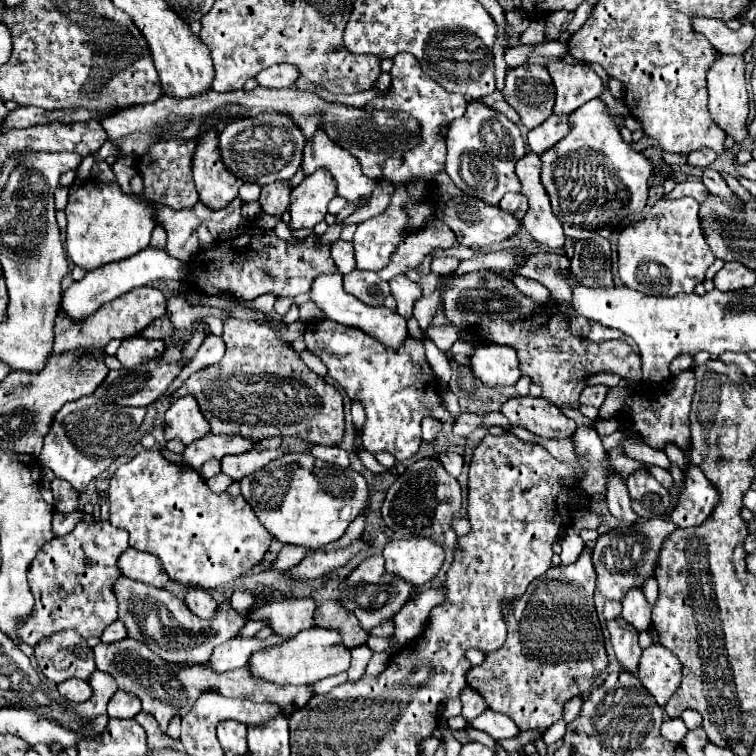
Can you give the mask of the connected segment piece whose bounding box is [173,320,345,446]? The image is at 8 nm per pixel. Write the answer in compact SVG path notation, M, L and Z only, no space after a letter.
M227 320L223 326L223 340L227 344L223 360L191 374L173 392L193 394L197 404L211 404L211 408L205 408L205 416L211 424L213 434L241 434L253 440L263 440L267 436L301 436L309 442L317 442L323 446L333 446L343 438L345 418L341 392L335 386L325 384L319 374L309 370L295 352L295 348L281 342L269 326L257 322Z

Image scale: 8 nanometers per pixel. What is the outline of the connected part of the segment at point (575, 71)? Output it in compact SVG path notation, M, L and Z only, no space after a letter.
M551 60L547 70L557 88L555 114L571 114L603 92L601 78L589 66L571 66L563 60Z

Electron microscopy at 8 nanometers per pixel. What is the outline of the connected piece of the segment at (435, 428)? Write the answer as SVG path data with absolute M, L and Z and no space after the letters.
M433 418L423 420L423 442L433 442L441 430L441 424Z

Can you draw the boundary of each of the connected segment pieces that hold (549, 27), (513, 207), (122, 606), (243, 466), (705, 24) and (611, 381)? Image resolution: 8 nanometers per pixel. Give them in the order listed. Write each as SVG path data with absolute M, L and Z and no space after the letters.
M561 10L561 12L553 12L545 18L545 36L547 40L559 40L559 34L561 34L561 26L563 22L567 20L567 12Z
M507 194L507 196L503 196L503 200L499 202L499 206L505 210L505 212L511 212L511 214L515 214L519 220L525 216L525 212L527 212L527 198L523 196L523 194Z
M121 576L115 584L115 592L119 600L119 620L125 624L129 638L135 638L147 644L157 656L161 656L167 662L181 662L181 660L187 660L193 664L207 662L217 644L237 638L241 628L249 622L251 612L267 604L267 600L259 596L255 598L253 606L245 614L239 614L231 606L231 602L225 600L219 604L219 612L215 612L215 620L199 620L183 600L179 600L177 596L173 596L163 588L155 588L155 586Z
M253 448L249 452L239 454L239 456L225 456L221 460L221 470L223 470L223 474L231 476L233 480L241 480L243 476L257 472L259 468L267 466L271 460L277 460L279 456L285 456L285 454L289 454L289 450L283 450L283 448L277 448L277 450Z
M695 16L693 28L695 28L695 32L703 34L723 54L741 54L755 40L753 24L743 24L739 30L729 30L721 20Z
M599 374L599 376L593 376L591 380L587 380L587 386L595 386L595 384L605 384L609 388L617 386L623 378L617 376L617 374Z

